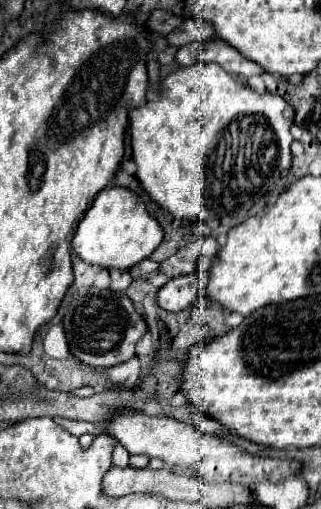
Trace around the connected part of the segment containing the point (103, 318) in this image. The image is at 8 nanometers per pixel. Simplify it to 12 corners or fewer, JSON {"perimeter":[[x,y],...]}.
{"perimeter":[[91,289],[63,317],[93,369],[135,357],[147,331],[127,293]]}

